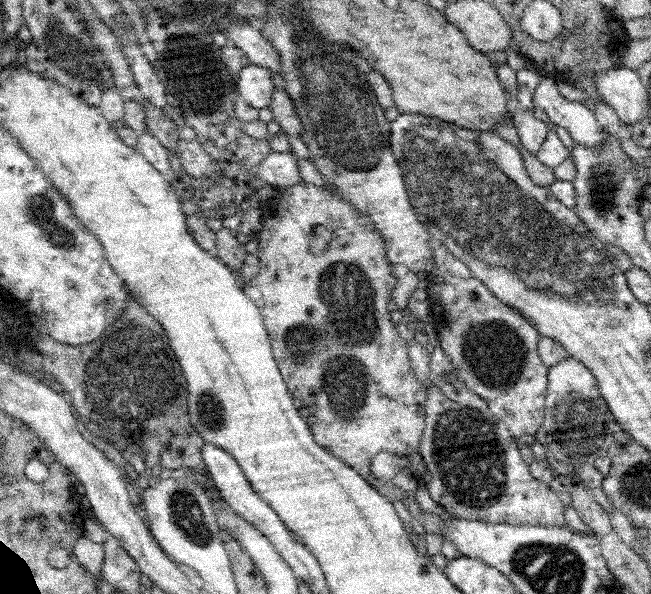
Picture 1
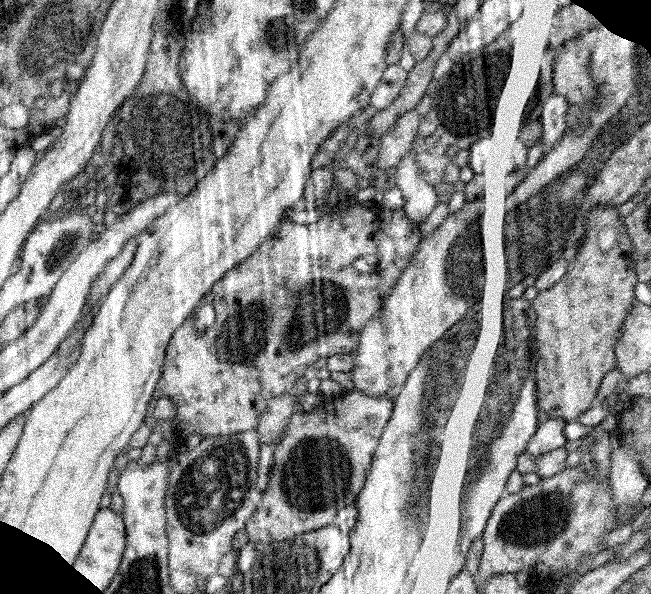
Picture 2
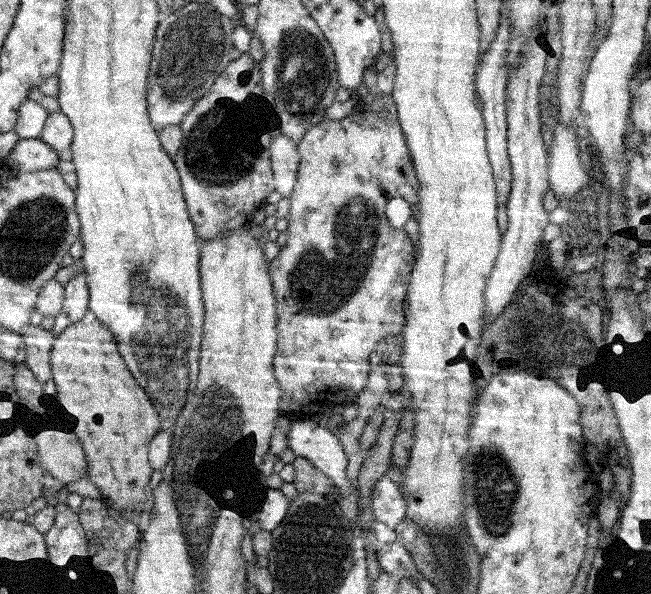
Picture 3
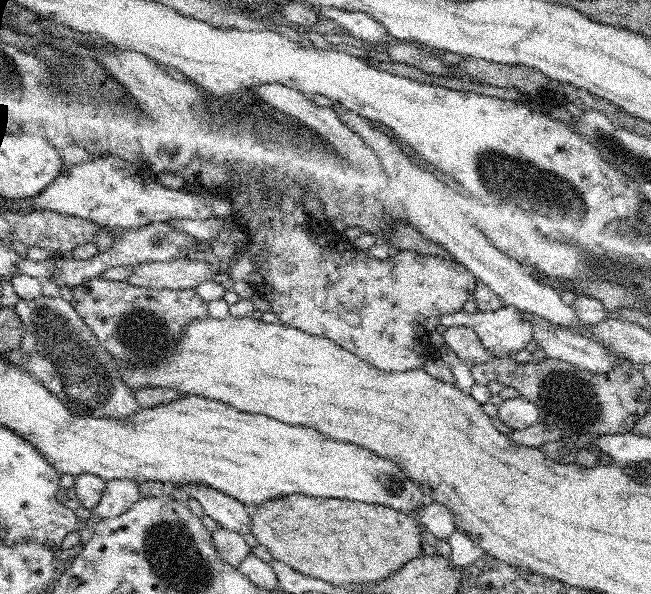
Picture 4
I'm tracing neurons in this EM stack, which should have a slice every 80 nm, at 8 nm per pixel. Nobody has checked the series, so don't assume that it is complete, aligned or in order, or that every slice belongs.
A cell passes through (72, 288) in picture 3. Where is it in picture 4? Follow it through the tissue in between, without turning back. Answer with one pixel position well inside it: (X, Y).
(231, 513)

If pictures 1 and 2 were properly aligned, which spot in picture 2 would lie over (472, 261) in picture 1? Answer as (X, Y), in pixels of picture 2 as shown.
(398, 419)

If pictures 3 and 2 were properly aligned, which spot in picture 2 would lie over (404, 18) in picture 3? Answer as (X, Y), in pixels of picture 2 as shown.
(89, 475)

